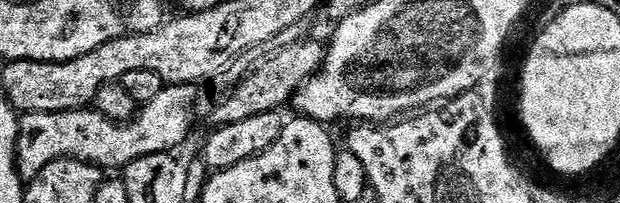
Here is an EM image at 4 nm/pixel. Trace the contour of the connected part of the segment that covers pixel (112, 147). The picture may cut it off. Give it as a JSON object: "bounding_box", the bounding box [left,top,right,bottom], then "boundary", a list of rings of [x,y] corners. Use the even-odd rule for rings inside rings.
{"bounding_box":[16,84,192,180],"boundary":[[[170,84],[154,102],[143,105],[135,117],[120,123],[106,118],[91,107],[75,108],[65,112],[26,112],[20,116],[20,133],[16,143],[16,158],[21,180],[38,178],[42,170],[55,160],[81,160],[95,164],[101,170],[123,170],[130,162],[150,154],[172,154],[188,136],[192,128],[191,87]]]}

